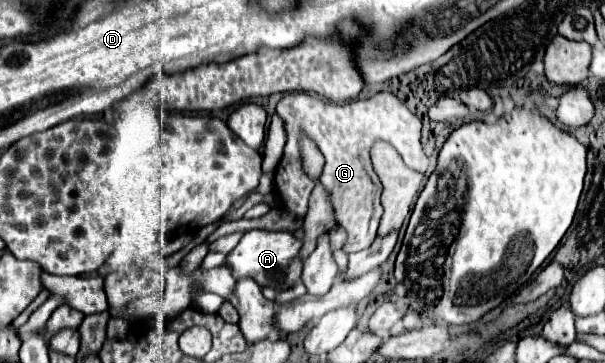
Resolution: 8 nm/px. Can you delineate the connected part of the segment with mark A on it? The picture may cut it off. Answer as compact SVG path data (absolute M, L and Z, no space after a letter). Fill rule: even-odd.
M248 230L238 246L228 254L226 262L232 266L234 278L248 276L260 286L270 286L276 290L292 288L302 276L300 260L300 240L292 232L268 232L268 230Z

